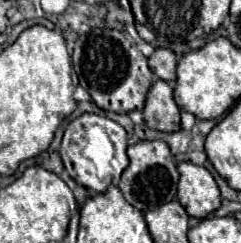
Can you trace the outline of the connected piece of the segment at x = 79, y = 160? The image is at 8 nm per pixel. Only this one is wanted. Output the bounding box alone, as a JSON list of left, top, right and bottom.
[60,113,130,193]

